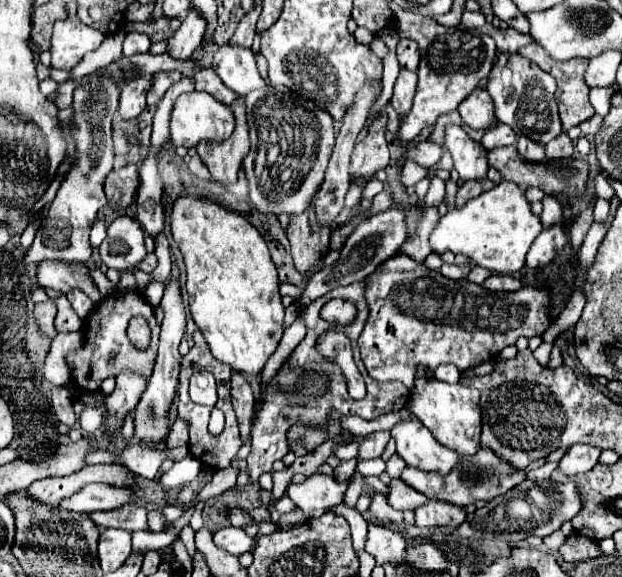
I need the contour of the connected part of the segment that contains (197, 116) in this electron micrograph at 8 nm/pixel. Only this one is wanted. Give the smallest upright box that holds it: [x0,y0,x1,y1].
[170,92,234,148]

